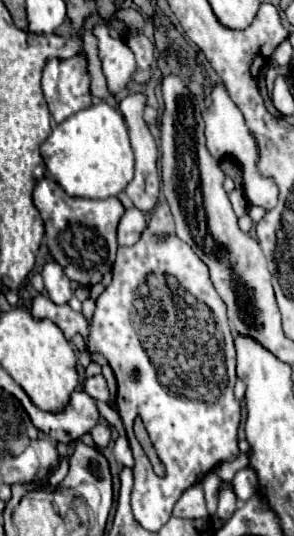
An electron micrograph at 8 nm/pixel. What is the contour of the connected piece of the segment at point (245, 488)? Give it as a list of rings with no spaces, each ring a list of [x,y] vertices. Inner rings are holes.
[[[247,465],[243,467],[241,471],[237,471],[237,475],[233,477],[231,481],[233,489],[235,489],[235,495],[239,501],[247,501],[251,495],[257,493],[259,489],[259,479],[257,479],[257,473]]]

